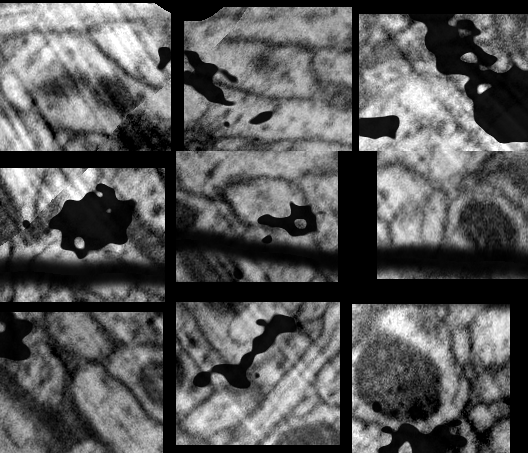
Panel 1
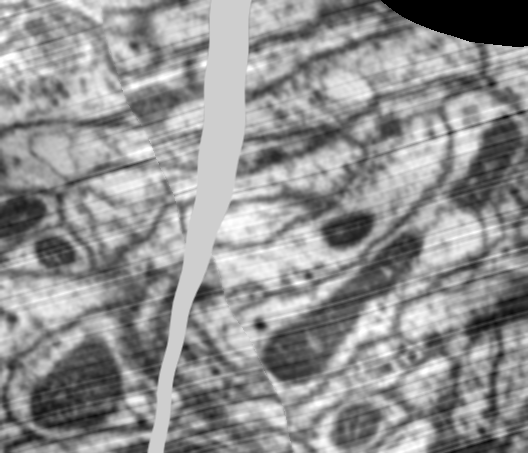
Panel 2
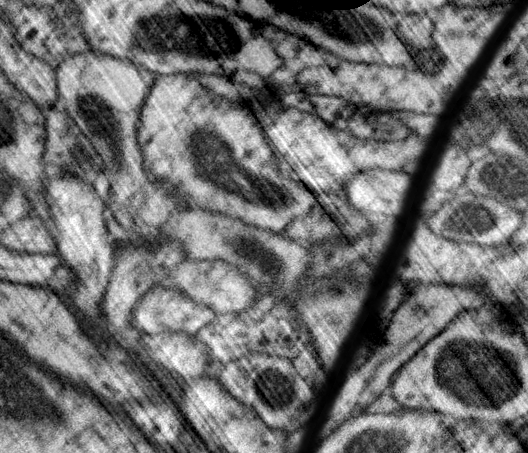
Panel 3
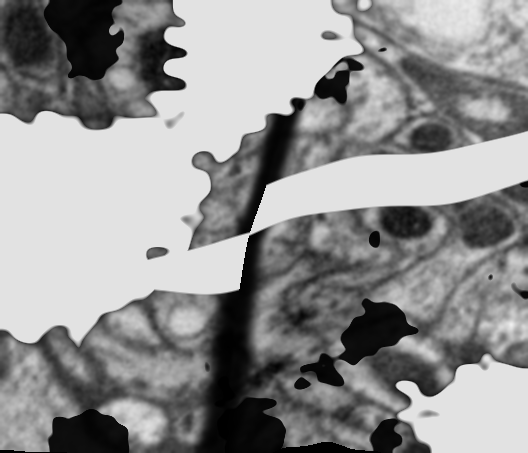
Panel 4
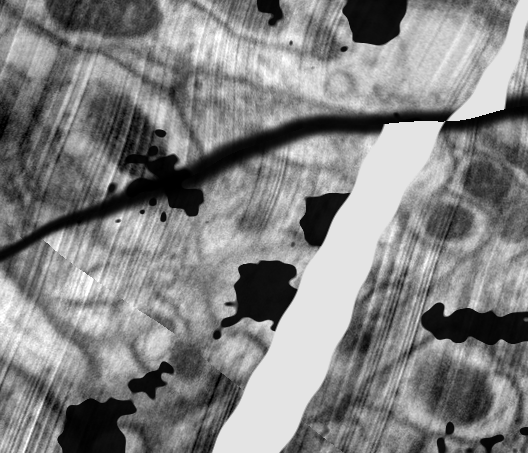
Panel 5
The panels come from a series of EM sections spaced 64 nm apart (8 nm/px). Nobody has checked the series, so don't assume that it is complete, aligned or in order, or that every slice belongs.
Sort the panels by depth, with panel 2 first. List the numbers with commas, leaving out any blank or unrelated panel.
2, 1, 3, 5, 4

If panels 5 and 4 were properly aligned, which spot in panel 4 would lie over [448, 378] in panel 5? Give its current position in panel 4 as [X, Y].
[392, 358]

